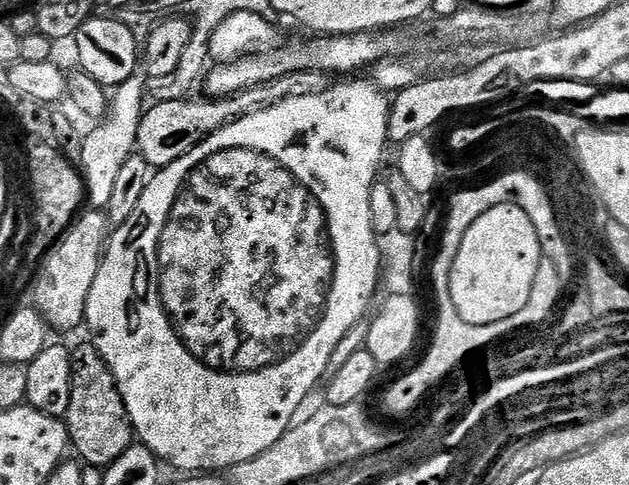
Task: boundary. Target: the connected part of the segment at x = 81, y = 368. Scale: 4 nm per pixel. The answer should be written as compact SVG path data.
M91 344L72 350L72 383L70 408L66 419L68 441L77 450L81 463L106 468L134 445L132 421L128 419L126 404L116 387L114 376L104 357Z

